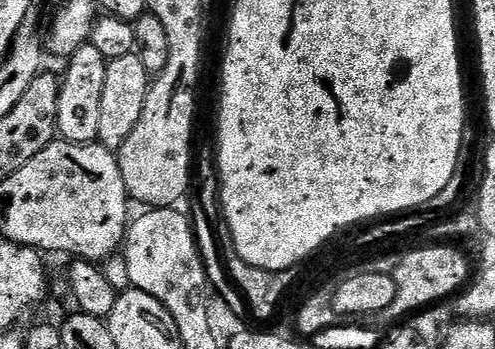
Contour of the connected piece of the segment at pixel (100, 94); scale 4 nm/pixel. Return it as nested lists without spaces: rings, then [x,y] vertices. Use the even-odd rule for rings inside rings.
[[[91,42],[70,57],[71,65],[61,76],[59,91],[59,131],[68,144],[94,144],[104,129],[104,105],[110,76],[108,61]]]

